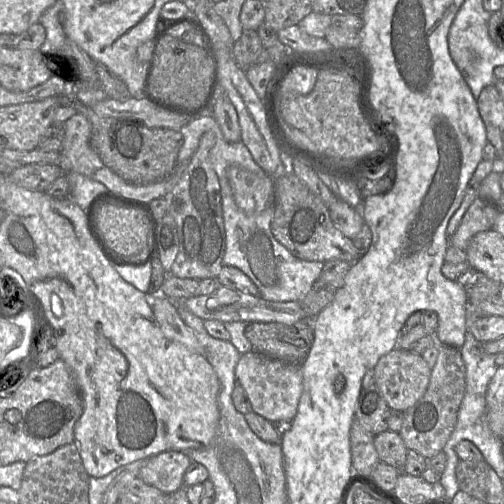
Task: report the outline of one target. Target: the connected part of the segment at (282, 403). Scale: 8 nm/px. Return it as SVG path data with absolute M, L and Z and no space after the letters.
M251 351L242 354L235 367L236 380L243 386L254 413L270 422L292 421L297 414L303 393L303 376L300 364L290 364Z

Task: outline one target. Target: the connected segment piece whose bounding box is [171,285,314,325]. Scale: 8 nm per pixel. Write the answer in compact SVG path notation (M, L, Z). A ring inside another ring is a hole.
M220 285L214 292L206 295L199 295L199 296L192 296L185 299L171 299L173 302L179 302L183 304L183 306L191 311L196 316L200 317L203 320L218 320L223 323L230 322L230 321L243 321L247 323L253 322L278 322L283 323L286 325L294 324L300 320L306 318L314 318L314 317L307 317L298 301L287 301L287 302L276 302L266 300L260 296L253 296L248 293L243 293L238 290L233 290L226 286Z

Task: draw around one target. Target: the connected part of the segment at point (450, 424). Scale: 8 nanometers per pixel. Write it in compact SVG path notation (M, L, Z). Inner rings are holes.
M439 345L437 361L431 371L430 382L424 396L404 411L399 434L408 450L414 450L425 458L431 458L443 451L457 424L458 412L465 392L466 366L460 349Z

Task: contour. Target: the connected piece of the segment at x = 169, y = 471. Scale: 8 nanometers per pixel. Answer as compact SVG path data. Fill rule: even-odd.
M166 451L148 459L139 478L171 495L184 486L184 475L192 460L181 451Z

